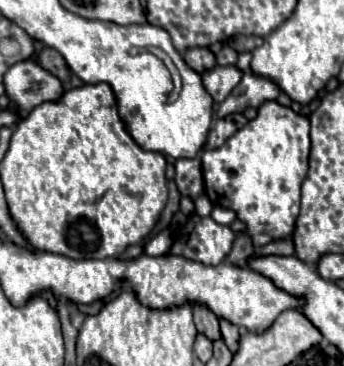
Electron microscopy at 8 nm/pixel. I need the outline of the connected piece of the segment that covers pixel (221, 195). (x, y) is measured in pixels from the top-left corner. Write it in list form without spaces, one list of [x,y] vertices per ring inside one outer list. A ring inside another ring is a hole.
[[[277,100],[265,102],[263,106],[259,106],[257,116],[251,122],[247,122],[241,130],[237,130],[231,138],[227,138],[223,146],[205,150],[201,154],[205,194],[213,204],[235,210],[237,218],[245,224],[245,232],[249,234],[253,246],[265,246],[269,242],[289,238],[299,216],[301,182],[307,176],[309,154],[311,154],[309,120],[293,112],[289,106],[281,106]]]

